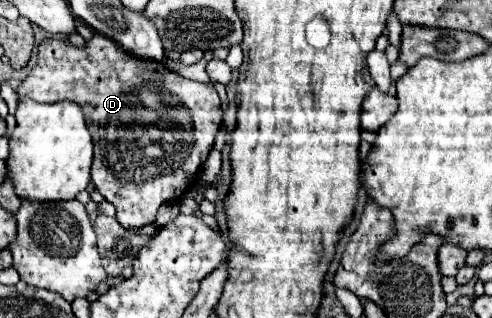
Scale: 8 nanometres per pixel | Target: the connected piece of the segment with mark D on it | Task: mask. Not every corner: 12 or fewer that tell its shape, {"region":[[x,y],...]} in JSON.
{"region":[[98,32],[56,38],[20,96],[82,106],[124,228],[194,186],[214,88]]}

